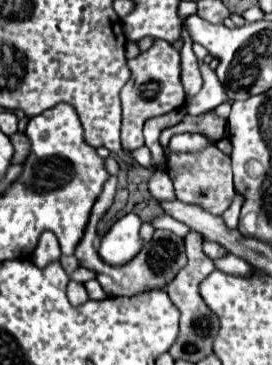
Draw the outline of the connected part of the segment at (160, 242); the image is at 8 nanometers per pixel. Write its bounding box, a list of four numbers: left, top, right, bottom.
[81,230,187,296]

